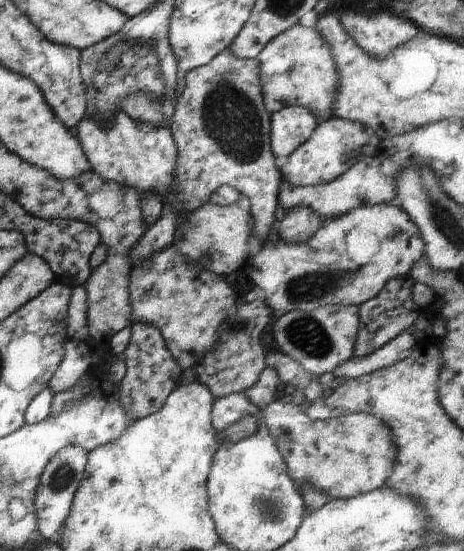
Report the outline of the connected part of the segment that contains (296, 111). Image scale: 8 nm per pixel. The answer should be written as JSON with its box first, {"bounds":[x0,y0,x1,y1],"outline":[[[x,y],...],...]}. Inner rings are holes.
{"bounds":[269,105,321,162],"outline":[[[298,105],[281,107],[269,117],[270,152],[279,162],[308,140],[321,122],[312,111]]]}

